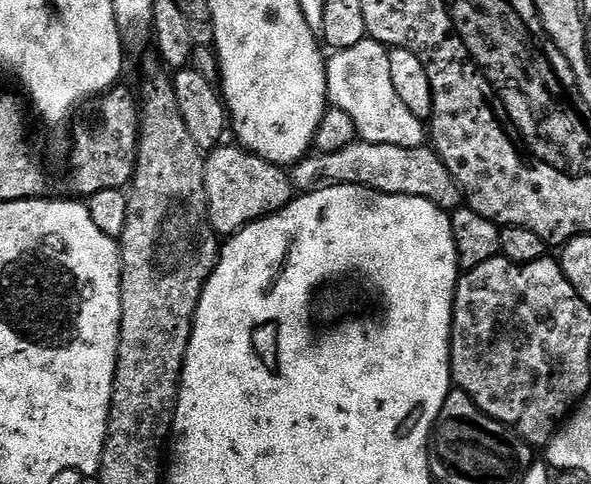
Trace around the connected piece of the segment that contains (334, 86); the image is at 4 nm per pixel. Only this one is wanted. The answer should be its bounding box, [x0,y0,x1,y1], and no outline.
[326,37,428,147]

